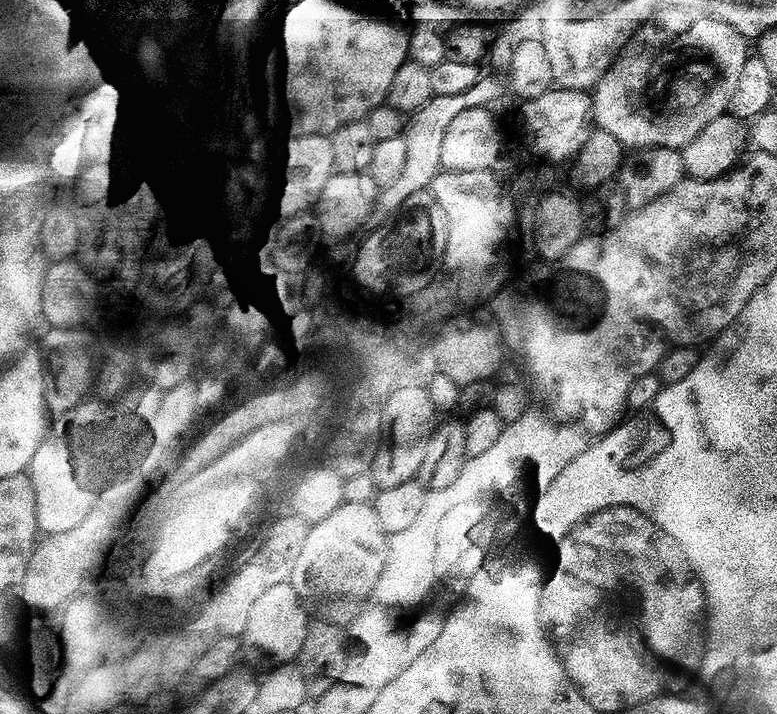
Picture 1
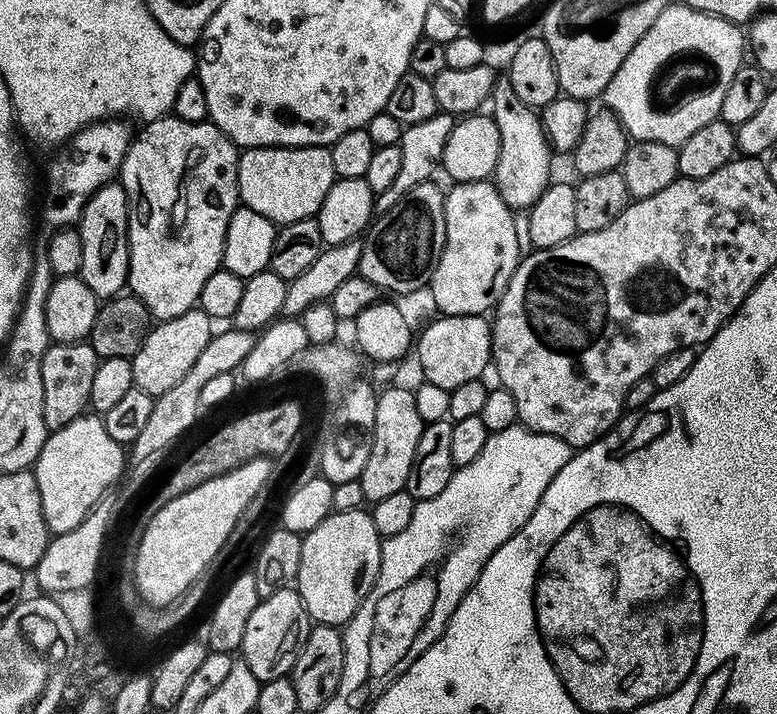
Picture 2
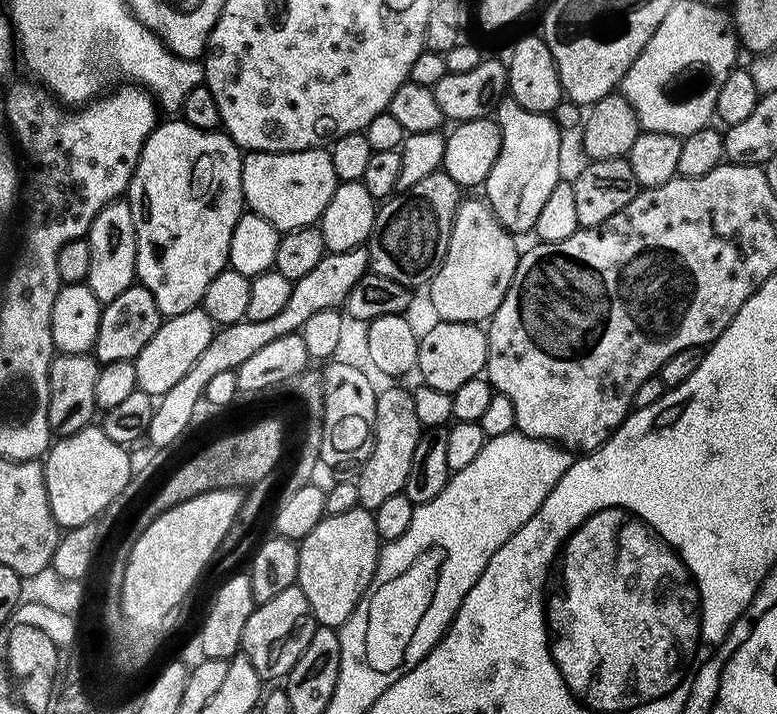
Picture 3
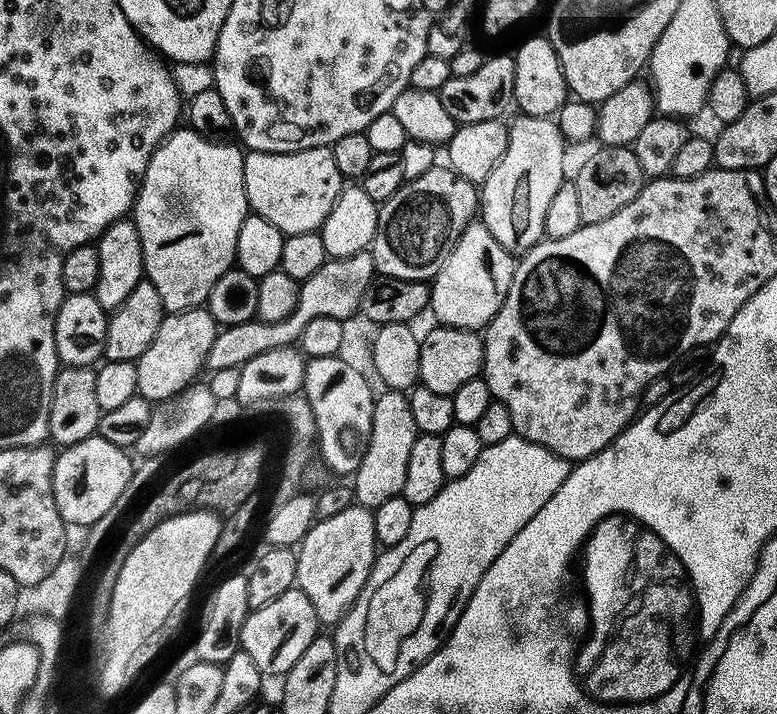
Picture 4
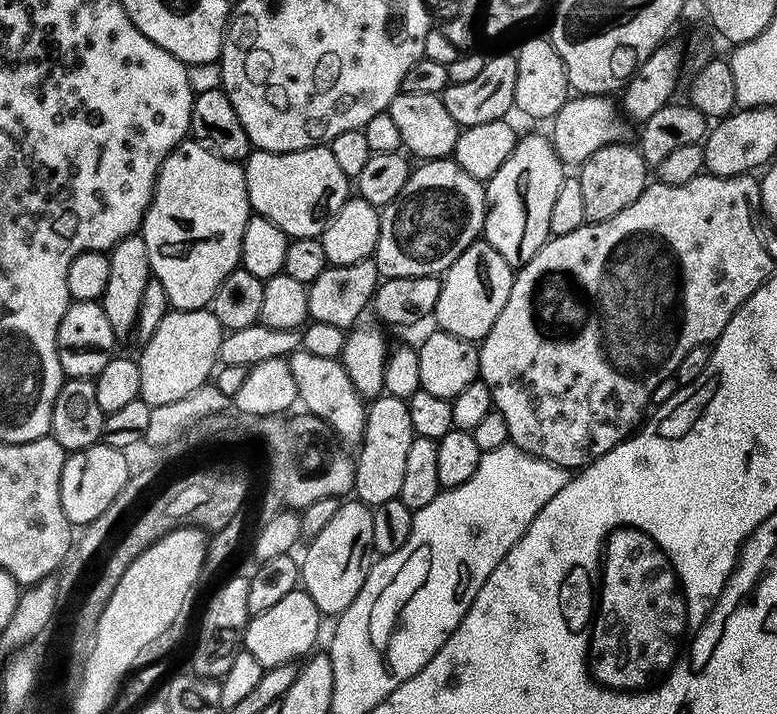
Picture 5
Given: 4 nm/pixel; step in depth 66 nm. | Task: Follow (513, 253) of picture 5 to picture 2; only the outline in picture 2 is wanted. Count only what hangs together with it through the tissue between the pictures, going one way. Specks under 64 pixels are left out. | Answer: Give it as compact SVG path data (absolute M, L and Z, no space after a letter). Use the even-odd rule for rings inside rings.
M509 71L495 73L490 97L490 115L499 130L499 156L493 179L501 198L514 210L526 210L548 187L550 177L550 140L539 113L524 104L512 86Z

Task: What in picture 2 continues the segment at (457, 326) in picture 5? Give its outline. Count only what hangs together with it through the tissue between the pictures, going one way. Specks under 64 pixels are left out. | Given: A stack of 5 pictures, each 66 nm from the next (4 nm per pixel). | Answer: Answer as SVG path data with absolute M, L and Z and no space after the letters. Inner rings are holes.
M491 179L487 180L475 180L474 182L456 182L451 185L444 193L444 213L446 214L446 242L444 243L444 249L440 255L440 261L438 266L434 270L432 275L432 283L430 287L433 290L434 301L436 301L437 313L445 316L452 315L474 315L484 316L485 314L491 313L495 309L496 305L499 304L502 294L506 290L506 286L510 282L510 278L514 274L514 270L519 266L522 259L522 251L520 252L520 240L522 244L522 236L516 233L516 220L513 209L510 208L506 201L504 201L499 190L496 188L495 183Z

